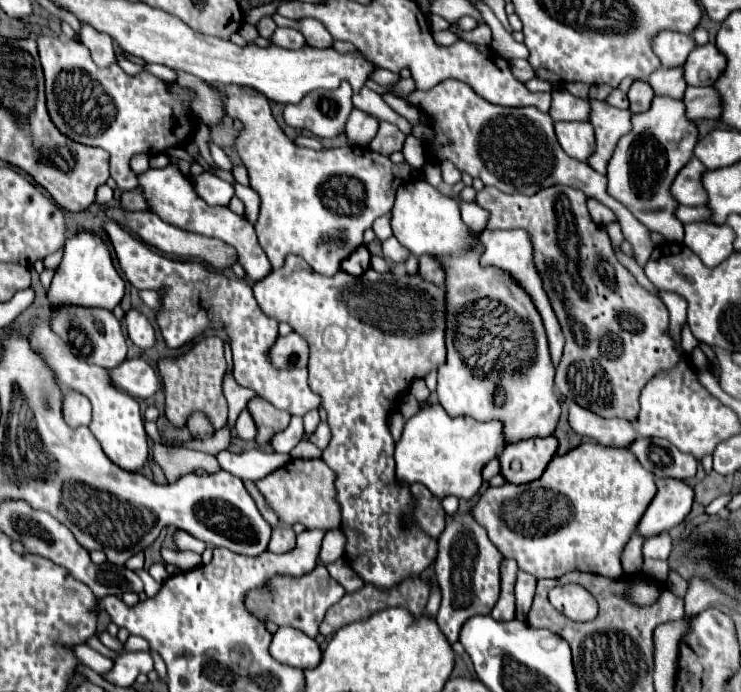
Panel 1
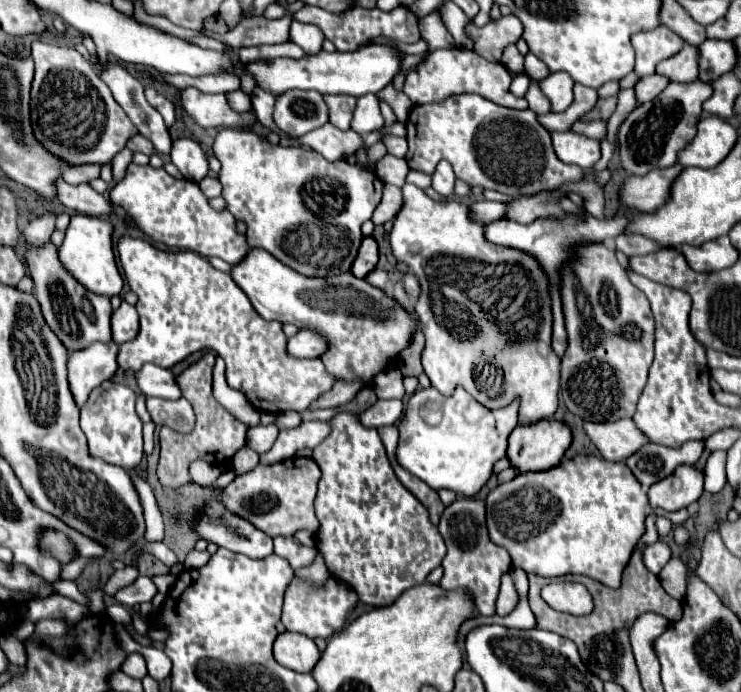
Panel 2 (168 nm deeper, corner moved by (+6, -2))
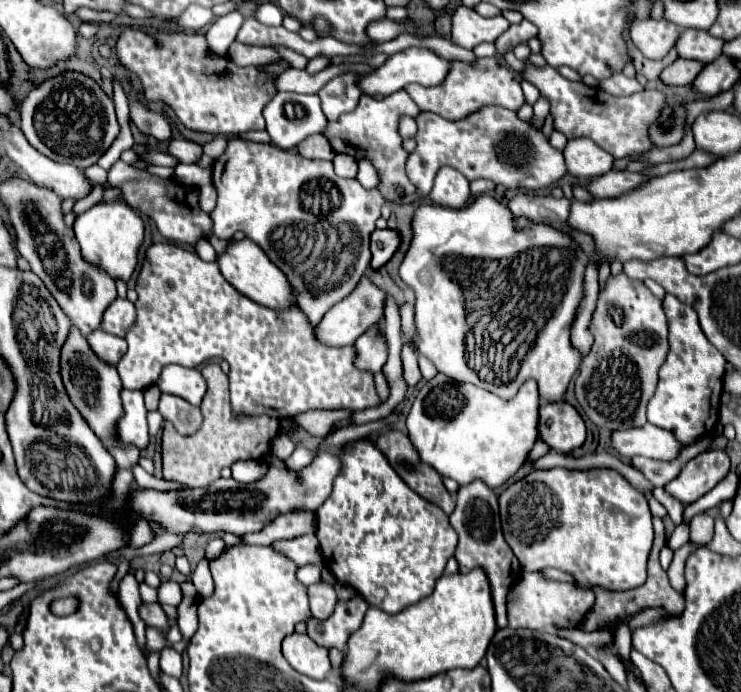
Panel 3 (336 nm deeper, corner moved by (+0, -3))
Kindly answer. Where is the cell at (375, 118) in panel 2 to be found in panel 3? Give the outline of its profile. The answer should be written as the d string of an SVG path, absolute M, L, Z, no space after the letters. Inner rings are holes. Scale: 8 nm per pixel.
M399 90L397 94L385 96L381 100L363 94L359 100L359 106L353 112L343 114L337 122L329 122L329 126L325 130L325 136L335 152L349 154L353 158L367 156L373 162L373 166L377 168L377 172L381 176L379 190L385 196L385 200L397 200L395 184L401 184L405 188L405 194L421 196L421 192L407 180L407 174L405 174L407 152L401 148L401 138L397 134L399 116L403 116L403 114L407 114L411 118L417 118L417 114L419 114L417 104L409 98L409 94L405 90Z

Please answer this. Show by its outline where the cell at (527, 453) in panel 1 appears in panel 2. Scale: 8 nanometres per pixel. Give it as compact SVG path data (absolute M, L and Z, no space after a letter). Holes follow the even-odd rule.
M541 419L537 423L515 427L515 431L509 437L507 457L511 459L511 465L517 467L521 473L525 473L525 471L547 471L547 469L561 463L571 441L573 441L573 437L571 437L569 425L565 425L563 421L557 421L557 419Z

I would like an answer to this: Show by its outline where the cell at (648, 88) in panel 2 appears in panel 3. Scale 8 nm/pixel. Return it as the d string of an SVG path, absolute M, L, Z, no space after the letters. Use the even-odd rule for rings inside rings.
M677 58L671 66L667 66L667 68L661 72L659 80L661 80L665 86L687 86L689 82L695 80L695 76L699 74L701 68L703 68L701 62Z

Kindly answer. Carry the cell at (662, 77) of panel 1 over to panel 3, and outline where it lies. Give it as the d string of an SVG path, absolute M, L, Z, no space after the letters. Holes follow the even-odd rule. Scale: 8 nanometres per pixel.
M693 28L683 30L675 44L679 58L693 58L701 64L709 64L713 62L713 58L719 58L721 46L723 46L723 40L713 38L705 30L693 30Z

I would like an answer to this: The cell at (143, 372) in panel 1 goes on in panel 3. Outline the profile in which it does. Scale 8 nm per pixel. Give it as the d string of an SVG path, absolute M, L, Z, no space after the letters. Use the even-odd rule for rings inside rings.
M165 366L155 384L159 386L161 392L181 396L195 406L201 404L201 398L207 388L199 370L183 368L183 366Z

